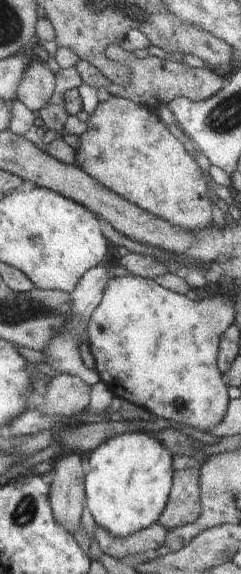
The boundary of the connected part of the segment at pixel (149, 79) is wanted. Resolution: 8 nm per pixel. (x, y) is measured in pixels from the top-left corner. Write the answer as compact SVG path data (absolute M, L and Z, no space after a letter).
M117 44L117 46L107 46L104 50L104 55L109 58L109 60L123 64L129 68L129 72L131 72L131 82L129 86L122 87L111 83L108 79L103 79L102 74L99 74L99 71L93 67L93 65L90 65L83 59L79 59L73 66L79 78L83 83L95 90L103 86L112 97L121 97L131 102L137 102L143 106L158 107L161 104L166 105L168 102L171 102L171 99L177 97L185 97L190 101L202 101L213 96L218 90L221 90L221 87L225 83L223 79L213 73L212 70L189 67L183 61L164 60L154 57L153 55L137 58L131 51L119 48L119 44Z

